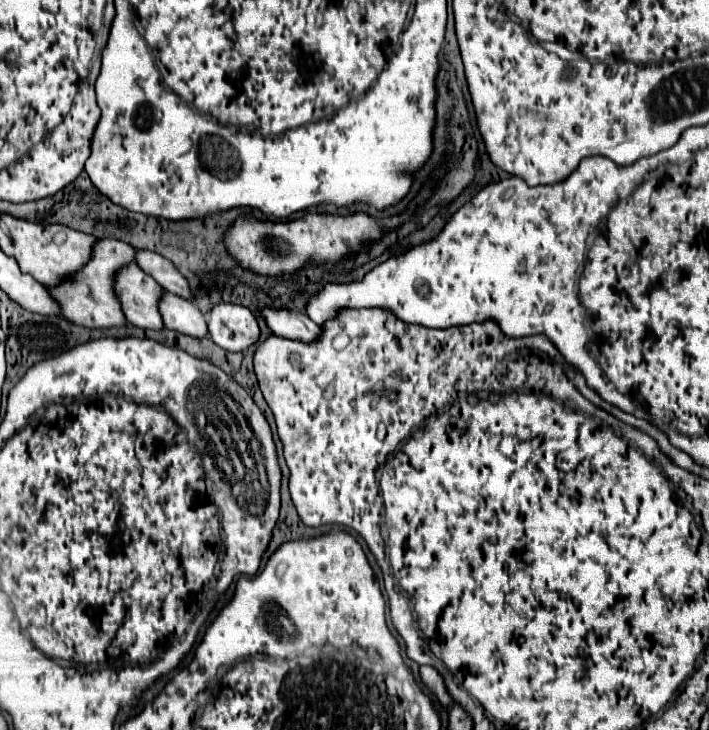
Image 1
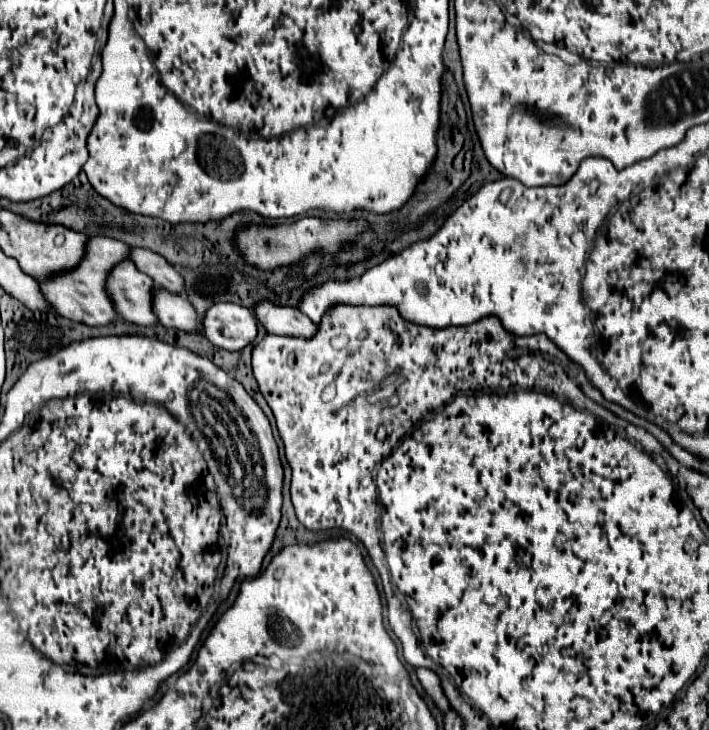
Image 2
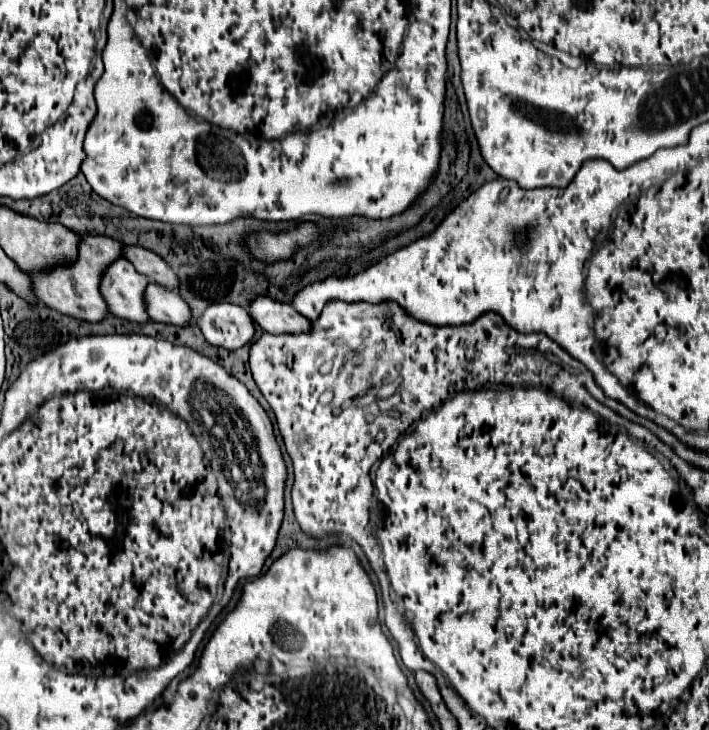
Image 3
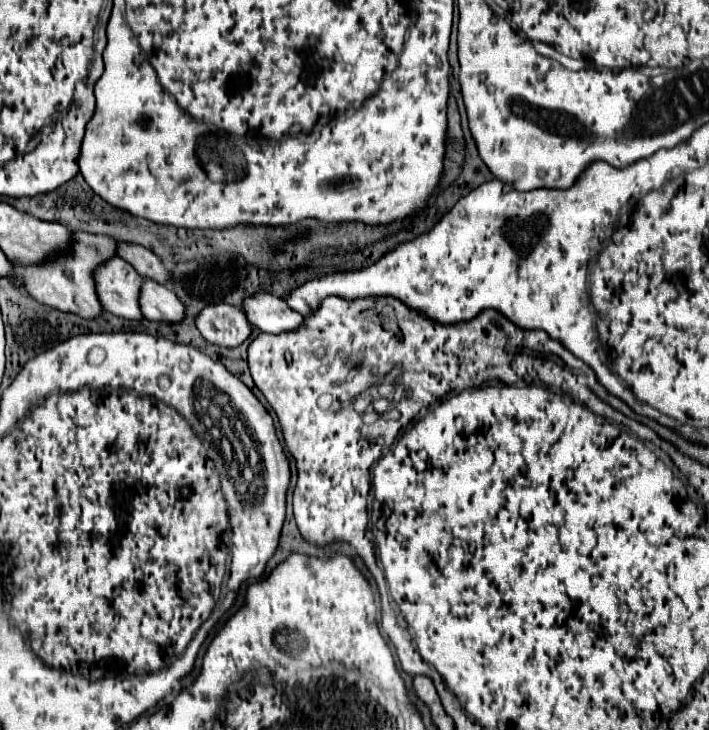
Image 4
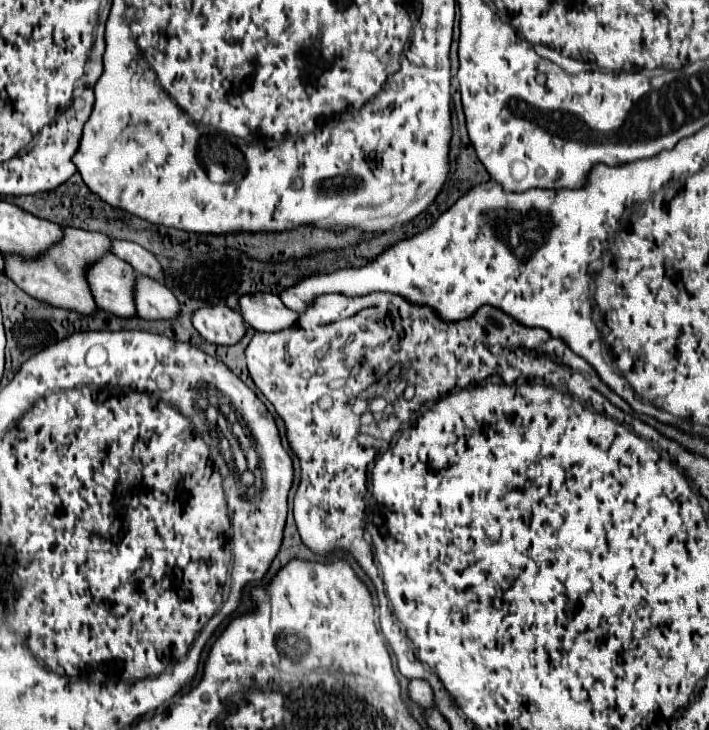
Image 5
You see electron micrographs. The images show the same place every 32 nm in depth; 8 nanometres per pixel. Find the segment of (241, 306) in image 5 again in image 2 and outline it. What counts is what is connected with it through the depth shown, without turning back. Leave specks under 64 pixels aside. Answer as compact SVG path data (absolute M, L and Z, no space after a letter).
M262 300L254 306L254 318L266 328L270 334L280 336L312 336L316 330L316 324L306 318L300 310L292 306L278 306L270 300Z

